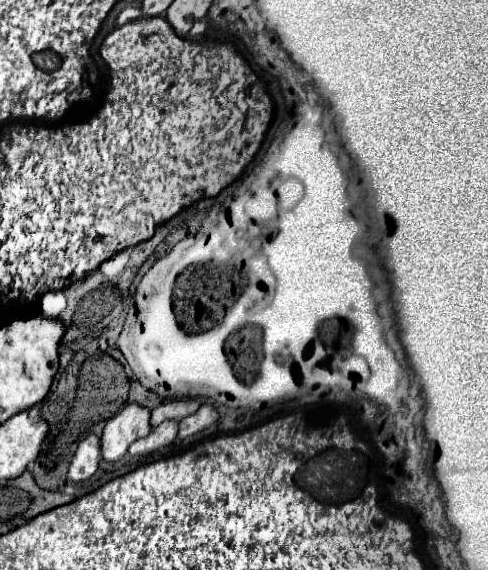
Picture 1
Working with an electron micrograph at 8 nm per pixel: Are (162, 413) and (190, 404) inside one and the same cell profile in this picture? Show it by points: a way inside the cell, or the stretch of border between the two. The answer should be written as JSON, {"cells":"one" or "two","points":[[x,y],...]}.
{"cells":"one","points":[[176,412]]}

